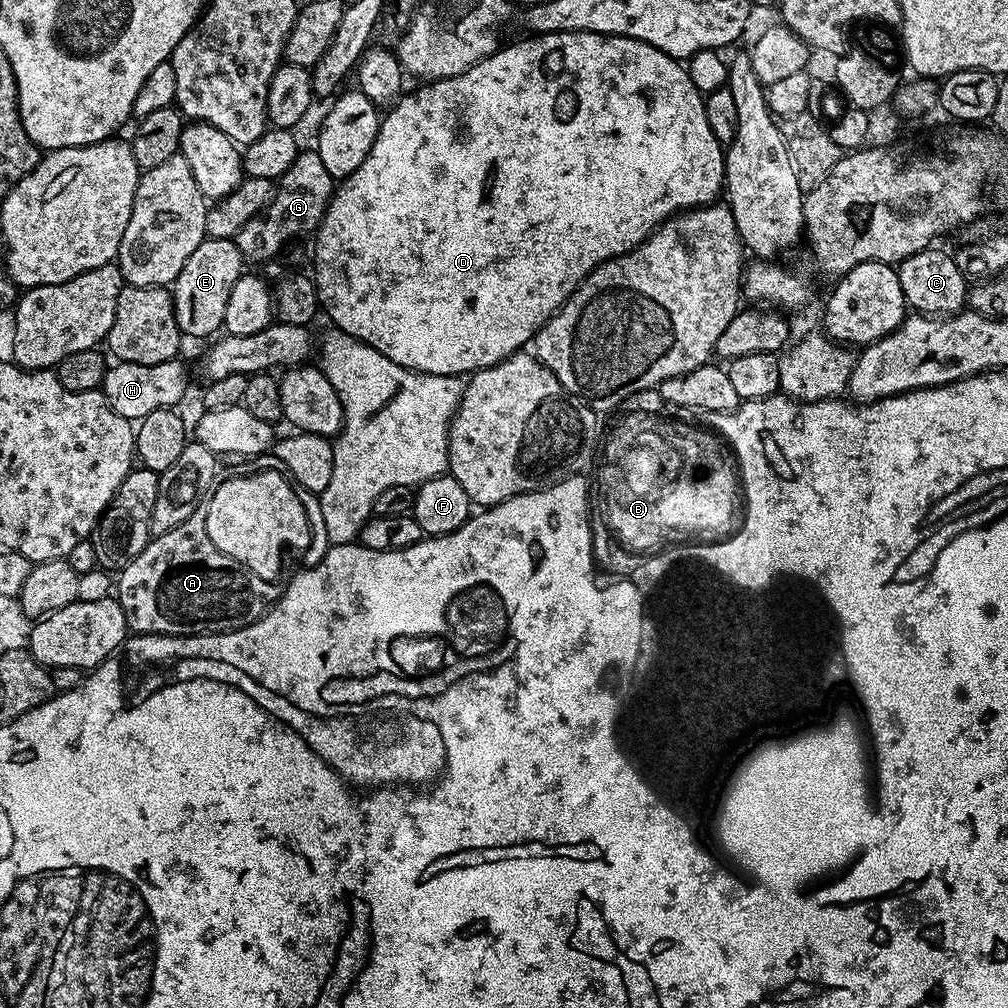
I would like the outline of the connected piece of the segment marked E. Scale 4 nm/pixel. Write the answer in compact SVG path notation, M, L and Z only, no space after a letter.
M205 238L198 250L186 258L186 266L182 266L178 278L170 285L176 321L185 337L215 337L223 329L230 290L234 290L234 282L245 272L246 265L235 239Z

